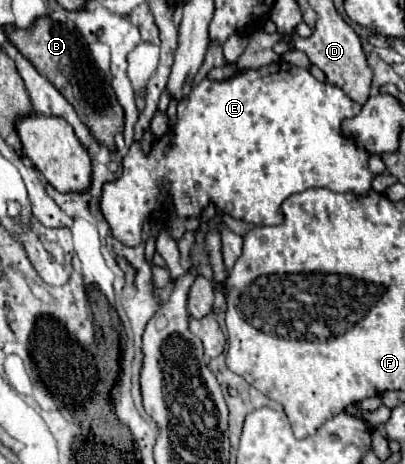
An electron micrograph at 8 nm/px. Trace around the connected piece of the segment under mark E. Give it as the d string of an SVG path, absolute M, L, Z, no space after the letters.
M283 60L281 62L273 62L269 66L263 66L259 70L241 72L241 74L237 74L231 80L225 80L225 82L203 80L199 86L193 88L193 92L189 94L189 100L179 102L179 106L177 106L177 124L175 124L175 136L173 136L173 140L169 140L169 136L163 136L163 140L159 140L159 142L153 144L149 156L145 156L141 152L141 144L139 142L133 142L129 154L123 160L123 172L121 172L119 180L103 186L101 212L103 212L105 220L109 222L111 232L113 232L113 236L117 240L121 240L125 246L137 246L141 242L141 226L143 226L143 220L149 218L155 210L163 210L165 212L165 202L169 198L173 198L173 202L175 202L177 216L183 216L183 218L199 216L201 210L207 204L215 204L217 210L221 210L223 214L231 214L235 218L241 218L241 220L247 220L247 222L253 222L253 224L259 224L261 226L261 224L283 224L283 212L281 212L283 200L289 198L291 194L299 194L299 192L303 192L307 188L321 186L321 188L327 188L331 192L353 194L353 196L367 196L371 192L371 182L373 182L373 174L371 174L371 170L367 166L367 158L369 156L367 156L367 152L363 148L359 148L355 144L355 140L341 136L341 122L345 118L357 116L359 110L361 110L361 106L357 102L349 100L349 96L345 96L345 92L341 92L341 88L331 86L331 84L325 84L325 82L319 82L309 70L299 68L299 66L291 66L291 64L283 62Z

